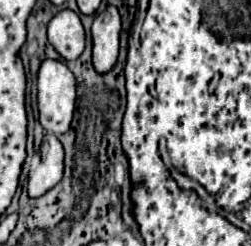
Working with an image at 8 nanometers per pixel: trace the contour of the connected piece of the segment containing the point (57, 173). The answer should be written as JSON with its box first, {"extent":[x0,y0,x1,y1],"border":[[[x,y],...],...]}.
{"extent":[27,135,63,199],"border":[[[45,135],[29,177],[27,195],[31,199],[45,195],[51,187],[55,187],[61,181],[61,177],[63,177],[63,147],[55,135]]]}

